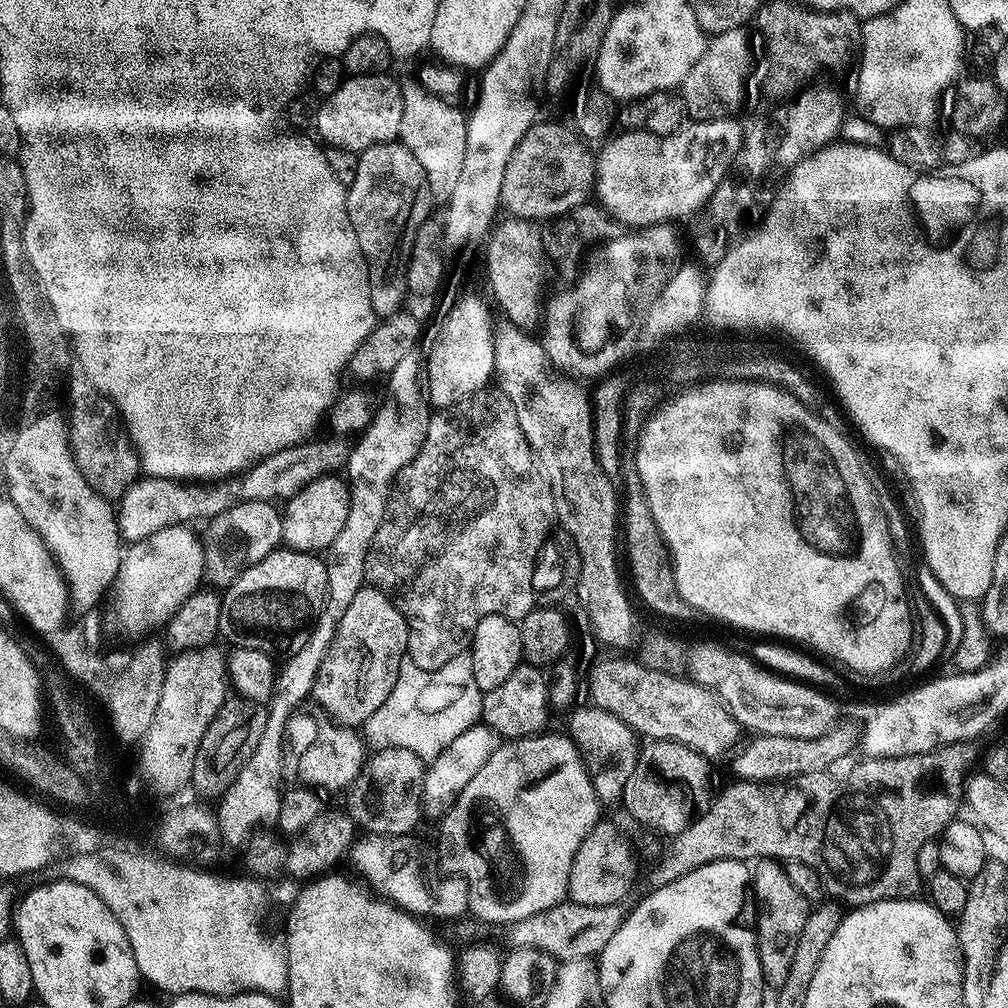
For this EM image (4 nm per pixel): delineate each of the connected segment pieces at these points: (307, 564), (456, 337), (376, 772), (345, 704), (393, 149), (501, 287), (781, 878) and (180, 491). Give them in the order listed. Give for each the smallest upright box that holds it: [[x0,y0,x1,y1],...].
[[220,546,328,654],[426,295,496,409],[346,748,425,836],[311,586,408,726],[347,144,434,318],[484,218,546,330],[750,858,810,990],[117,476,228,543]]

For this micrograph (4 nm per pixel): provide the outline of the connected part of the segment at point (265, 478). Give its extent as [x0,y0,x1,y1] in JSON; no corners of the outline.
[241,436,352,502]

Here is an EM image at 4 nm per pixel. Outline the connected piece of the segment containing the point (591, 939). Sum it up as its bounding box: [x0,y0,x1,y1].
[507,902,625,962]

